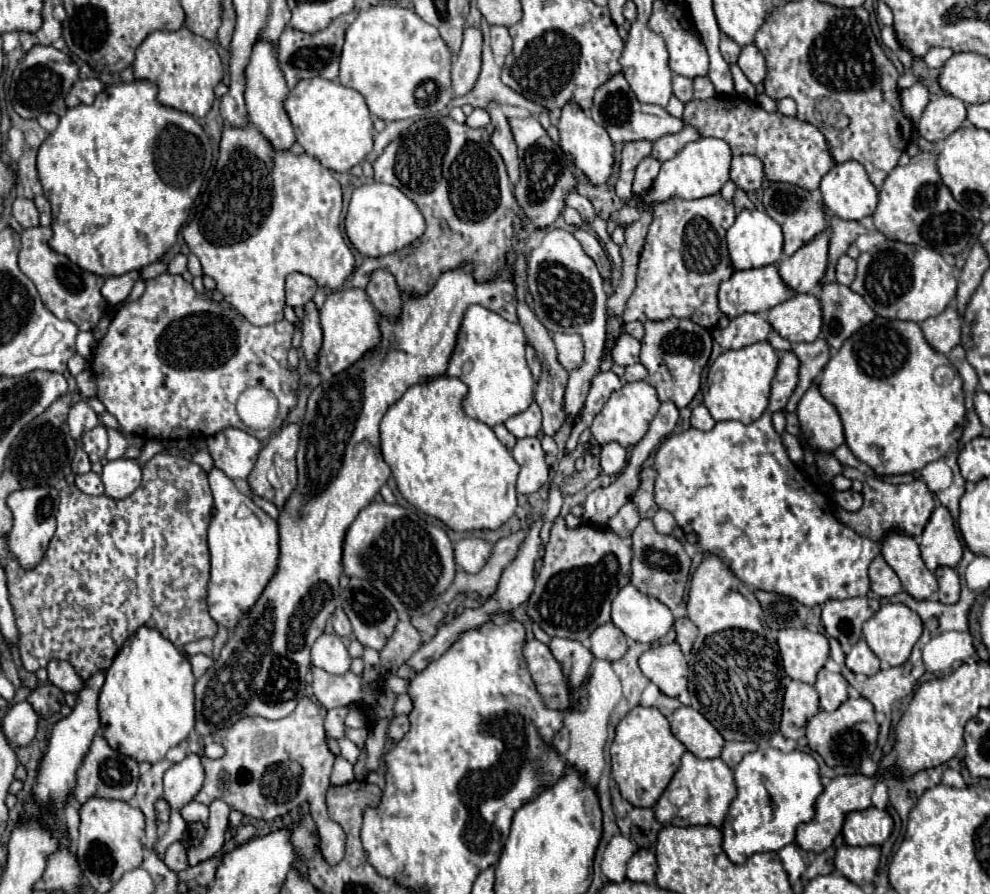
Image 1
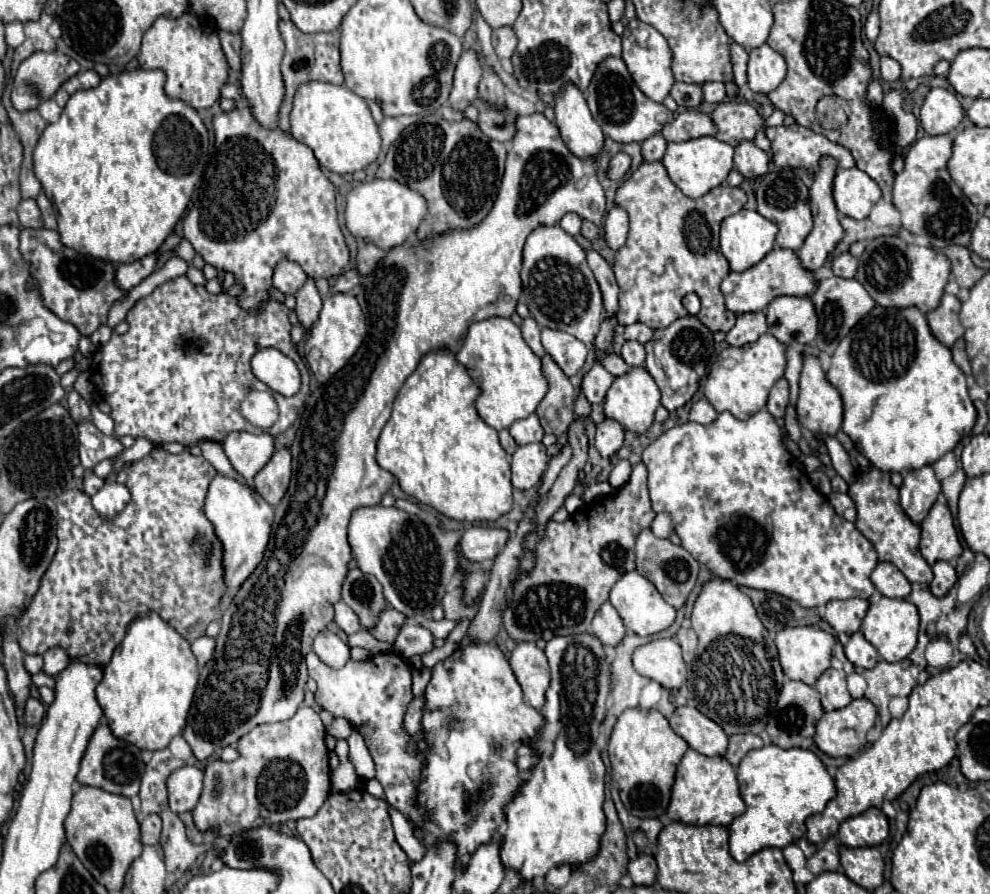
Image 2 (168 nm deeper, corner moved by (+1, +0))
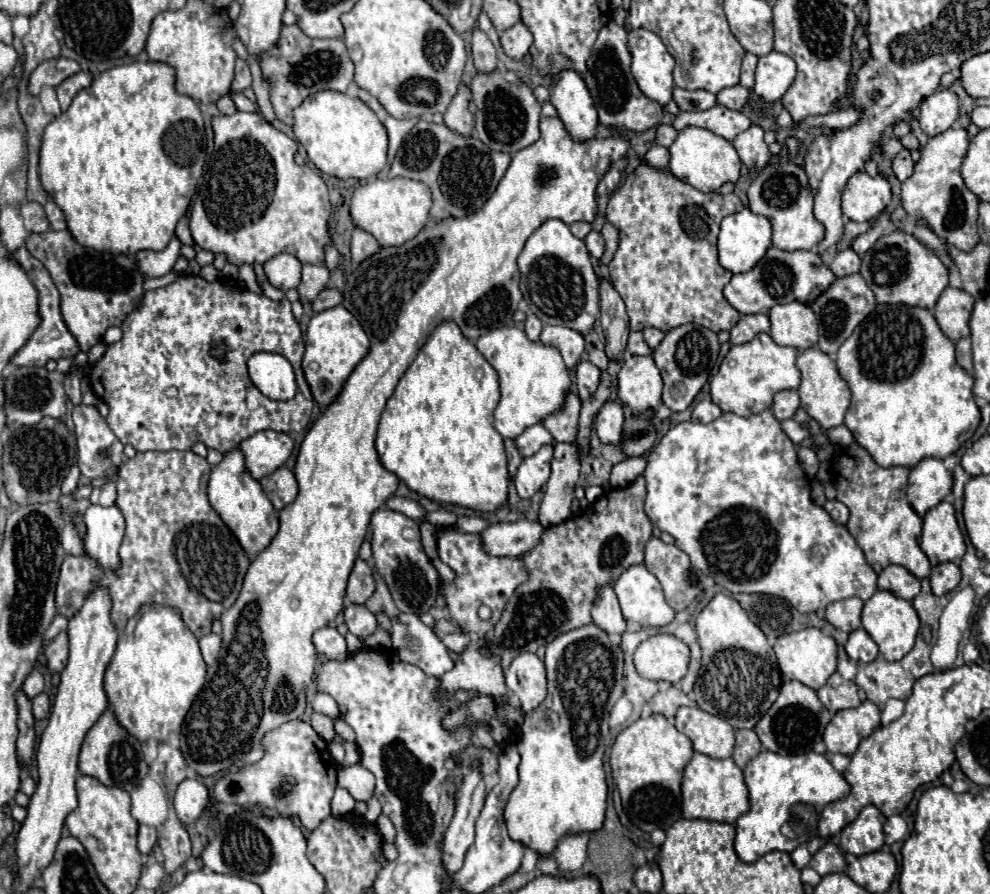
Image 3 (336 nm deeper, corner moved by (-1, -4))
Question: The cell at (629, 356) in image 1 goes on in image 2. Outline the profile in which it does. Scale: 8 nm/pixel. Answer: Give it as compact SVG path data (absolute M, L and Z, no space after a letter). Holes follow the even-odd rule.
M626 341L622 345L622 359L630 365L630 367L638 367L644 363L644 345L638 341Z

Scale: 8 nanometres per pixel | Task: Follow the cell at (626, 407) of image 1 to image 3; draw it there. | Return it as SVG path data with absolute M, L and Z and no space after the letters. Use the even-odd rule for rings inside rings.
M626 357L618 373L618 403L626 405L634 417L660 405L662 377L650 357Z

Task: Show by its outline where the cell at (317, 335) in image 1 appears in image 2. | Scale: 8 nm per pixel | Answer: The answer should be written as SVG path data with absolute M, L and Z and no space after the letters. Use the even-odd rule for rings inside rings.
M308 277L306 283L296 291L296 315L298 321L304 325L304 329L310 329L314 325L320 309L322 309L322 297L316 289L314 279Z

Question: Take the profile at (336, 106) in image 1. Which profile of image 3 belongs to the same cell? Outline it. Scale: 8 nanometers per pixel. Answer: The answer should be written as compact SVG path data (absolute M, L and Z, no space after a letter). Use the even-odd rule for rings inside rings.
M318 91L308 95L294 109L292 129L298 143L306 149L308 159L326 175L334 175L338 179L368 179L386 165L386 127L358 97L350 97L340 91Z

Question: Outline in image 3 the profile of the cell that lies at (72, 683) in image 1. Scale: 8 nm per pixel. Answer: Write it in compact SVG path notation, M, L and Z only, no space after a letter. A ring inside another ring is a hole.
M62 631L44 651L46 657L46 669L50 673L60 673L66 663L68 663L68 635L66 631Z

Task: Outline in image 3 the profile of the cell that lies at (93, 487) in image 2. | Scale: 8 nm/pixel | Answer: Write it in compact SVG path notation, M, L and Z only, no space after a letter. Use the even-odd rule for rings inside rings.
M114 481L112 483L106 483L100 489L94 489L92 495L90 495L90 501L94 505L104 505L104 507L112 505L116 501L116 485L114 485Z

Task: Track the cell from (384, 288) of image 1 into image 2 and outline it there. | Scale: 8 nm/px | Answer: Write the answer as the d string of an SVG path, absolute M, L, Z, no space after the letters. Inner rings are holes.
M360 243L358 245L358 255L356 255L356 269L362 275L368 275L370 271L376 269L378 261L384 257L384 251L378 249L374 243Z

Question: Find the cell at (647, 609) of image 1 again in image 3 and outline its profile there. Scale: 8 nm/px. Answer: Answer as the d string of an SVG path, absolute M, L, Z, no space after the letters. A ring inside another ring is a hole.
M644 565L626 569L614 583L614 593L620 601L624 619L640 627L664 627L672 623L676 615L664 599L660 581Z

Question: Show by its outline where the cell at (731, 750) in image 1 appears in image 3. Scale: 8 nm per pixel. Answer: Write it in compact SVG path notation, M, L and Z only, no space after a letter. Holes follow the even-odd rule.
M740 729L740 731L736 733L736 747L734 747L732 759L734 759L734 763L736 763L740 769L744 769L744 765L746 765L752 757L756 757L760 751L762 751L762 743L760 743L760 739L758 739L758 735L756 735L754 731L750 731L750 729Z

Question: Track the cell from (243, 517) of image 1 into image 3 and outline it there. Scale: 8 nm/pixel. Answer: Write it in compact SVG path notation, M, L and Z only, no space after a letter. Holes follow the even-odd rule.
M240 449L230 451L222 459L222 463L212 469L208 483L208 501L212 509L220 515L220 519L228 525L228 529L234 533L234 537L250 559L264 551L278 531L278 511L264 495L260 483L252 479L248 471L244 471L244 457L240 455Z

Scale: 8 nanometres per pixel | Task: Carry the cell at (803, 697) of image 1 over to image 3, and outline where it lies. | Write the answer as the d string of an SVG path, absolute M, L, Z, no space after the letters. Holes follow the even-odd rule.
M784 681L778 699L768 709L764 719L760 719L754 731L768 751L774 751L778 755L800 755L810 751L812 745L822 737L828 721L830 713L824 709L814 689L806 687L800 681Z

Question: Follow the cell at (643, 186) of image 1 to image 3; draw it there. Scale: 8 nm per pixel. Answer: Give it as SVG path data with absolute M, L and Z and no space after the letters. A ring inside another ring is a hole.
M660 125L658 127L658 131L656 131L656 145L660 145L660 147L670 147L672 143L674 143L674 139L676 139L676 131L674 131L674 127L672 125Z

